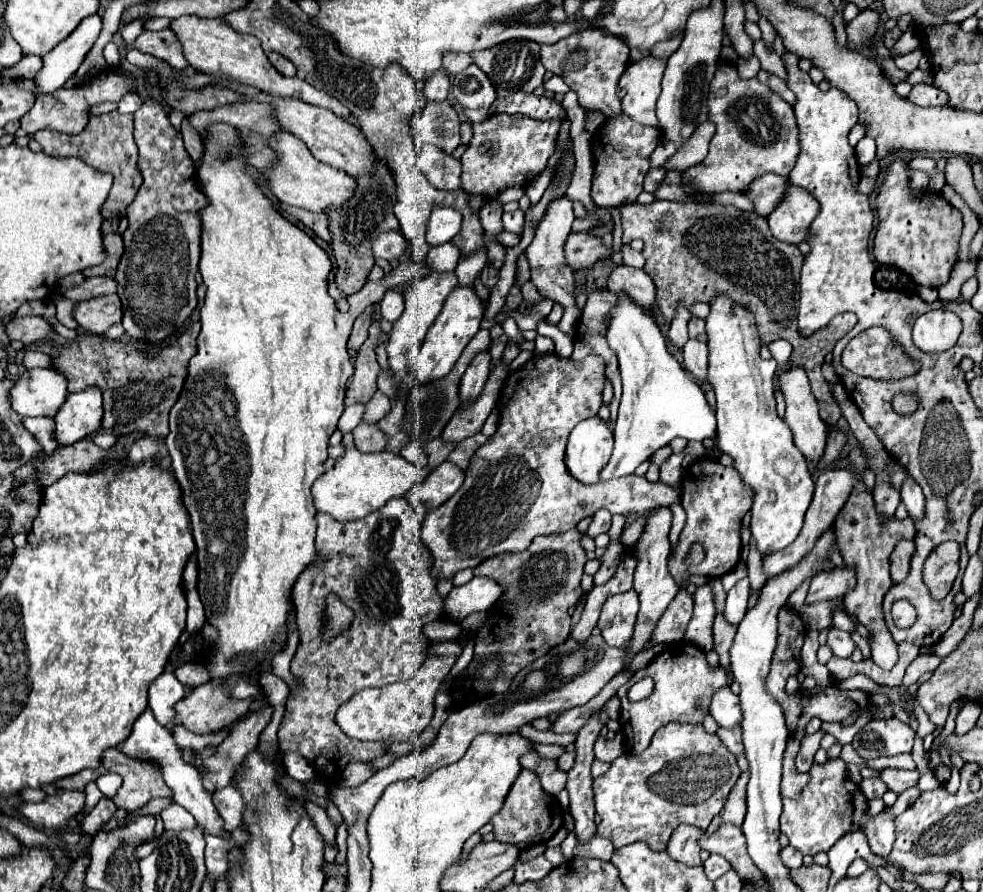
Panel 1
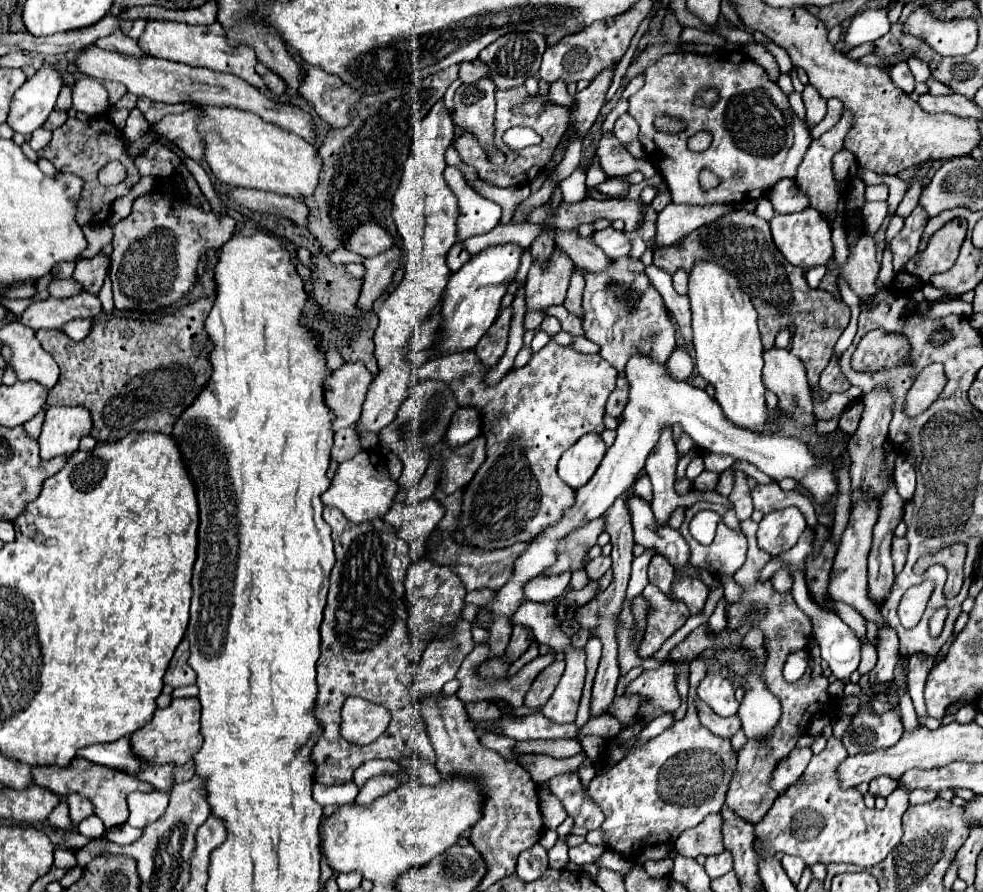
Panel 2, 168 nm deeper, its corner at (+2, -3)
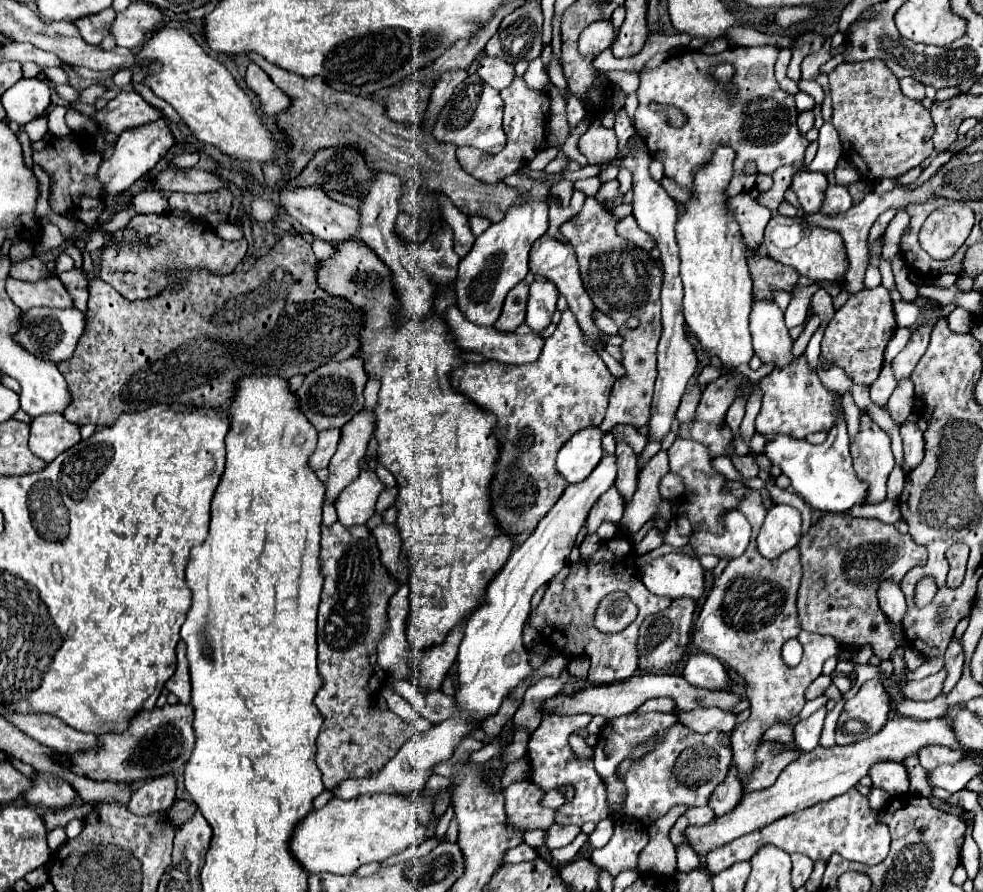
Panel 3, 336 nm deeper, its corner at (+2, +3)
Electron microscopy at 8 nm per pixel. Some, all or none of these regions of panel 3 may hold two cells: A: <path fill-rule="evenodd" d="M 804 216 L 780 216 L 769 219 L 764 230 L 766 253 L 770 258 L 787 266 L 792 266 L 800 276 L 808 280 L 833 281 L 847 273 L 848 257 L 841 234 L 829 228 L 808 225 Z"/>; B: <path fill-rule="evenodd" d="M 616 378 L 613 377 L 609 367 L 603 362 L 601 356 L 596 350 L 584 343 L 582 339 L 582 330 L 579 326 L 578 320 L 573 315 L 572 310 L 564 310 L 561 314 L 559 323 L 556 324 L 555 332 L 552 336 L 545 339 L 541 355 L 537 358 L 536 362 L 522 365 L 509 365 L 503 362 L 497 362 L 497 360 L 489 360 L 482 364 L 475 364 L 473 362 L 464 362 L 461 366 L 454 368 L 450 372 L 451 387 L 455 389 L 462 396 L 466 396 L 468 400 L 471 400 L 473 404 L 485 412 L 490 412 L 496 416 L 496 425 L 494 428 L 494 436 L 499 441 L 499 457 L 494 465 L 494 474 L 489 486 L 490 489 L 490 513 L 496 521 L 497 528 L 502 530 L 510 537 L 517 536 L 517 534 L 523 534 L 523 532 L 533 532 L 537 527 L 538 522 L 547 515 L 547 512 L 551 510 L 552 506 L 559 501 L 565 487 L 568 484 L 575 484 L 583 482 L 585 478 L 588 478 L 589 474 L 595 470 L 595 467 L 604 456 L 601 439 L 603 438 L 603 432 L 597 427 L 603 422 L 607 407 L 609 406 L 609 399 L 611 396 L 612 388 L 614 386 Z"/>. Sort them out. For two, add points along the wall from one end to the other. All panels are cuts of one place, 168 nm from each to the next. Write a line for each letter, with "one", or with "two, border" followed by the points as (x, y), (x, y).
A: one
B: two, border (596, 427), (584, 427), (577, 431), (558, 450), (555, 459), (555, 469), (568, 483)

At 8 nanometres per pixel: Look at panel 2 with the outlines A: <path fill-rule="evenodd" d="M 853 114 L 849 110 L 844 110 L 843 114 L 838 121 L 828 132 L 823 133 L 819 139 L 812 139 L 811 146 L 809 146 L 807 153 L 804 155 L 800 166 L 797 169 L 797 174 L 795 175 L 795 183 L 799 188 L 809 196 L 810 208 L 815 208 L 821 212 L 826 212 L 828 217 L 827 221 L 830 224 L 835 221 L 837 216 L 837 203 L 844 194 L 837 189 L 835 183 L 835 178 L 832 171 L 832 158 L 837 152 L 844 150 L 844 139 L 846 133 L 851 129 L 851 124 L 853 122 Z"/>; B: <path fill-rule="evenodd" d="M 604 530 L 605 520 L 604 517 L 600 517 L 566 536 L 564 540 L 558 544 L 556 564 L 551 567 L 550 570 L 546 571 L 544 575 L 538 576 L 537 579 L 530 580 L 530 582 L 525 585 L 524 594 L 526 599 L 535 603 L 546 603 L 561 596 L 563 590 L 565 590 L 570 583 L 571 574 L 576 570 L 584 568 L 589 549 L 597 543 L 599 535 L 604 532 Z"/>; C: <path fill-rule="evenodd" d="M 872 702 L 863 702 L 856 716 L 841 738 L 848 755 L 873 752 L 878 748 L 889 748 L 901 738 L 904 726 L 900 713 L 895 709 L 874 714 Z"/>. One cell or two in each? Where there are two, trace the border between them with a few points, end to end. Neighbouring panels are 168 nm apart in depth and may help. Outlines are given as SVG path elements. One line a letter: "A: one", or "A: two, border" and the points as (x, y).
A: one
B: two, border (572, 572), (568, 570), (560, 573), (545, 574)
C: one

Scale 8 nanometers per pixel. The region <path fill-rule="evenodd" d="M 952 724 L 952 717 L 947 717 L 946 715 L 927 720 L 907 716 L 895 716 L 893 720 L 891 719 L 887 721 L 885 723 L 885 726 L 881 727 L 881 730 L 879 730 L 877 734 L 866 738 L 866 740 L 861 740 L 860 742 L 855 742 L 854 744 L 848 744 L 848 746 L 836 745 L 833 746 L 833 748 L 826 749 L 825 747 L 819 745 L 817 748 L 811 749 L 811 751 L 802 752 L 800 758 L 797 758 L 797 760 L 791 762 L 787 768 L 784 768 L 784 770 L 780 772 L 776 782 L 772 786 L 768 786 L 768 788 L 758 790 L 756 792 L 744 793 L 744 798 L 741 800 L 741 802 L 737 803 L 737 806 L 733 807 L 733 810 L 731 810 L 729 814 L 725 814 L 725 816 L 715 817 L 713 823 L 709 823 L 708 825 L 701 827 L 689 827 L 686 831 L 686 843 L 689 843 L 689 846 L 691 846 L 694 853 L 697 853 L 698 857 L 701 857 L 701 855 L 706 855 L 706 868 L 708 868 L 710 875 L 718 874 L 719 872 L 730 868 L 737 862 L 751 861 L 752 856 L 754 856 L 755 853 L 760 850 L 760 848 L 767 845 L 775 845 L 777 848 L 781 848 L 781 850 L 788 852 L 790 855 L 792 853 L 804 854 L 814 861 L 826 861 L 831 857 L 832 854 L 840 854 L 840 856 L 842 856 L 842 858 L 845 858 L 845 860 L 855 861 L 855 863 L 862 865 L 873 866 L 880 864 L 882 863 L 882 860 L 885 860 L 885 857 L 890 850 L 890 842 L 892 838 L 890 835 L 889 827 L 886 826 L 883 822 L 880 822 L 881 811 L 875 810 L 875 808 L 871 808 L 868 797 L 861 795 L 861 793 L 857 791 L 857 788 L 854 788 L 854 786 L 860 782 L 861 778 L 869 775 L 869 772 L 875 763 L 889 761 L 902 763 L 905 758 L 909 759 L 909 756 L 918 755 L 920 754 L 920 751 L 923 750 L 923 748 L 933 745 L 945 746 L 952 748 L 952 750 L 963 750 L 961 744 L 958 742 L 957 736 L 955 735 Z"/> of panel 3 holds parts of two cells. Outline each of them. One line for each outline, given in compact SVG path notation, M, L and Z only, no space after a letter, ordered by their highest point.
M943 715L922 720L914 717L895 716L885 723L877 734L848 744L826 748L817 746L811 751L802 752L801 757L784 768L772 786L756 792L744 793L744 798L725 816L715 817L713 823L701 827L689 827L686 843L698 857L710 850L720 848L736 838L764 828L779 818L796 811L809 808L819 802L829 801L854 788L861 778L868 776L872 766L879 762L900 762L909 756L918 755L927 746L945 746L952 750L963 750L953 729L952 717Z
M850 788L844 794L835 796L829 801L819 802L809 808L796 811L796 813L789 814L785 817L779 818L779 820L773 821L771 824L754 830L749 834L736 838L732 842L724 844L720 848L710 850L706 854L705 860L707 860L706 868L710 872L710 875L718 874L727 868L733 866L733 864L741 861L751 861L752 856L760 850L760 848L767 845L775 845L777 848L781 848L784 852L801 853L814 861L826 861L832 854L840 854L842 858L848 861L855 861L855 863L873 866L882 863L885 860L887 853L890 850L891 835L889 827L883 822L880 822L881 811L871 808L868 797L861 795L857 788Z

